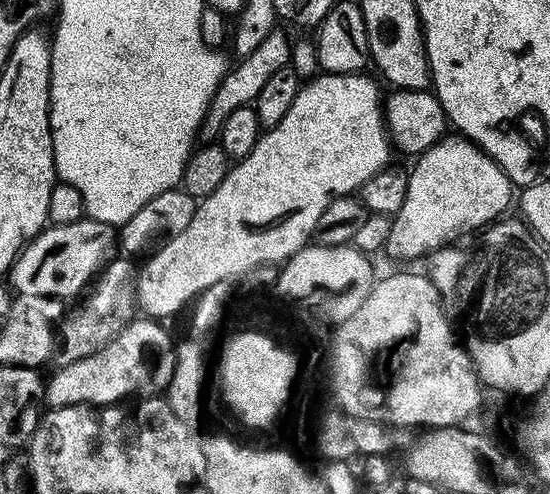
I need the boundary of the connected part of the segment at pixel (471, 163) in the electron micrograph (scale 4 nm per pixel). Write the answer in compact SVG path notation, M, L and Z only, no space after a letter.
M461 136L443 137L435 146L430 146L417 155L414 171L408 174L408 192L404 196L404 208L393 215L390 226L390 235L386 242L390 250L398 258L422 258L457 243L465 234L473 235L490 225L491 222L501 219L507 213L510 206L510 190L512 183L510 175L495 162L489 154L473 142L466 141Z

